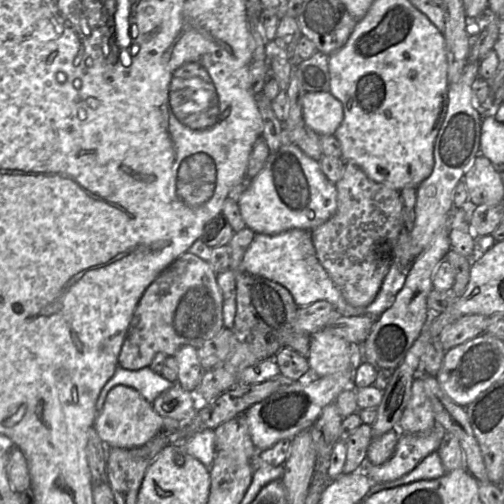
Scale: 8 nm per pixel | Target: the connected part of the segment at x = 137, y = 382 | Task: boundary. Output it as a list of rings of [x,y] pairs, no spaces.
[[[118,366],[112,378],[105,384],[99,394],[96,402],[98,414],[102,411],[110,390],[118,385],[135,389],[147,402],[152,404],[162,392],[172,388],[175,383],[164,378],[162,374],[153,372],[149,367],[140,370],[127,370]]]

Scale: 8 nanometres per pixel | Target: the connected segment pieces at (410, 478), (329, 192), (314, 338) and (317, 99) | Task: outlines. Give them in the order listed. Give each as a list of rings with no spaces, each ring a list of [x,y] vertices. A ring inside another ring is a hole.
[[[438,451],[432,452],[425,457],[411,472],[389,482],[374,483],[366,497],[380,492],[382,490],[396,488],[420,480],[433,480],[442,477],[445,474]]]
[[[284,143],[277,151],[270,152],[264,167],[237,203],[246,227],[256,234],[277,235],[293,228],[312,231],[335,214],[337,189],[322,172],[319,161],[307,156],[297,145]]]
[[[324,329],[310,335],[307,360],[315,377],[324,377],[352,367],[355,371],[364,361],[361,352],[356,352],[344,339]]]
[[[330,92],[306,93],[303,99],[304,123],[319,136],[334,135],[344,117],[342,103]]]

